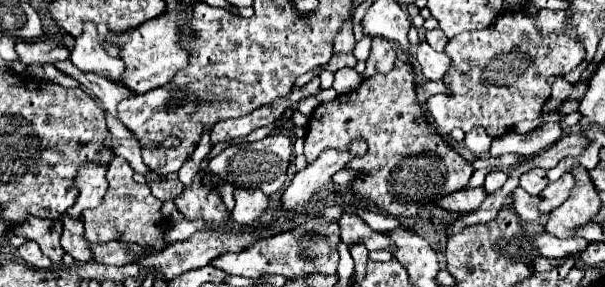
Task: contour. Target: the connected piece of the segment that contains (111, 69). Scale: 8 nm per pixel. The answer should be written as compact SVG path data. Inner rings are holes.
M92 22L84 24L84 32L76 38L70 60L80 70L96 72L106 78L114 78L114 76L122 74L122 60L106 54L106 50L102 48L102 44L98 40L96 26Z

